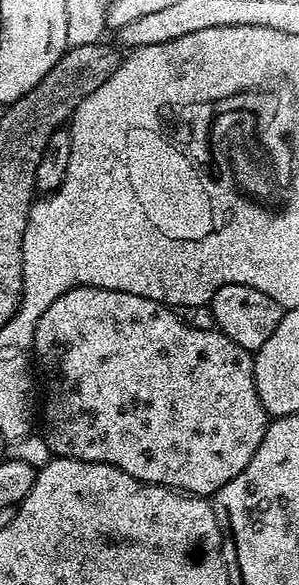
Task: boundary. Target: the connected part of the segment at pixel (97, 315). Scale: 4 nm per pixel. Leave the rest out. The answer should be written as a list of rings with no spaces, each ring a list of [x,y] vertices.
[[[75,287],[65,295],[60,295],[58,301],[54,301],[54,305],[50,305],[50,309],[46,309],[42,317],[38,317],[30,351],[31,354],[36,354],[36,363],[44,374],[42,438],[45,448],[49,452],[52,451],[53,456],[114,465],[122,469],[122,473],[130,473],[130,477],[143,483],[159,483],[161,487],[170,487],[181,493],[211,497],[218,489],[222,489],[222,485],[234,481],[234,477],[238,477],[238,473],[242,473],[246,465],[250,465],[250,457],[254,457],[258,445],[262,445],[262,437],[268,428],[270,416],[258,397],[252,364],[253,352],[242,349],[242,345],[230,341],[230,337],[226,337],[218,329],[203,331],[187,327],[173,308],[158,301],[150,301],[134,293],[122,293],[114,289]]]

